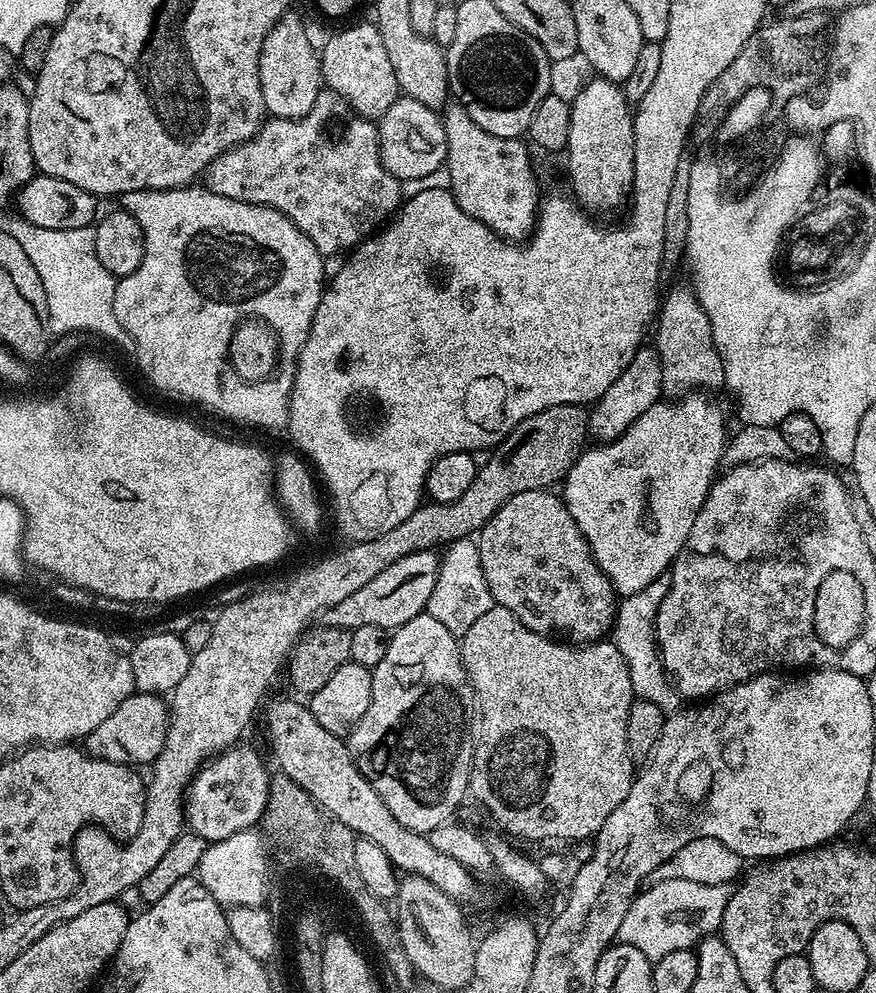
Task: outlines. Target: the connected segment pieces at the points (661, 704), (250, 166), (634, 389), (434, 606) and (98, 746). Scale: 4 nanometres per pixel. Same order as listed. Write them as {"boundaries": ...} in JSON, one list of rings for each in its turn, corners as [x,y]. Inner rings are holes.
{"boundaries":[[[[661,578],[650,583],[638,594],[623,597],[617,603],[616,615],[610,629],[610,639],[615,648],[622,654],[623,660],[630,670],[632,693],[637,699],[653,702],[666,714],[677,711],[682,704],[682,698],[675,687],[671,685],[663,664],[659,660],[659,649],[655,645],[655,629],[657,612],[662,600],[670,587],[667,579]]],[[[321,94],[314,102],[310,114],[306,114],[302,118],[297,120],[265,119],[261,123],[259,130],[249,140],[241,144],[235,144],[230,150],[226,150],[218,158],[212,160],[212,165],[207,168],[202,177],[203,187],[210,189],[214,194],[222,194],[226,198],[234,198],[238,202],[270,206],[274,210],[286,214],[290,218],[290,222],[294,222],[294,226],[298,226],[298,230],[302,230],[302,234],[306,234],[306,238],[310,238],[310,242],[314,242],[316,249],[324,256],[347,253],[349,250],[355,249],[356,245],[363,244],[369,236],[373,235],[399,209],[402,203],[402,195],[401,181],[394,179],[382,166],[380,161],[380,134],[377,125],[371,119],[353,115],[351,117],[352,121],[348,124],[348,129],[337,140],[332,140],[332,132],[328,127],[331,126],[336,112],[345,111],[345,108],[346,105],[339,96],[335,94]]],[[[642,346],[636,352],[626,370],[614,380],[614,385],[600,396],[589,411],[588,431],[602,442],[616,440],[626,429],[650,408],[661,401],[664,383],[662,382],[661,358],[655,347]]],[[[470,538],[456,540],[445,552],[441,557],[439,576],[434,592],[428,599],[426,611],[459,638],[473,625],[475,619],[494,606],[494,601],[489,586],[486,585],[485,575],[482,574],[479,545]]],[[[136,690],[126,698],[126,702],[122,702],[122,706],[118,706],[118,710],[114,710],[114,714],[110,714],[110,718],[106,718],[106,722],[102,722],[102,726],[85,736],[82,744],[91,756],[97,756],[99,760],[129,766],[152,766],[158,754],[162,754],[169,723],[170,708],[165,697]]]]}

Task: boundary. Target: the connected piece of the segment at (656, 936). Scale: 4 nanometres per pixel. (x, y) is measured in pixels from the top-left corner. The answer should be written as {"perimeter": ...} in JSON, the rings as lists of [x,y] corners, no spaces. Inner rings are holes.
{"perimeter":[[[686,878],[656,880],[650,884],[630,902],[630,910],[626,910],[626,918],[618,926],[617,937],[619,943],[642,950],[653,962],[674,954],[674,950],[695,949],[704,937],[715,933],[722,914],[726,914],[726,902],[732,896],[732,888],[727,884],[708,886],[706,882],[688,882]]]}

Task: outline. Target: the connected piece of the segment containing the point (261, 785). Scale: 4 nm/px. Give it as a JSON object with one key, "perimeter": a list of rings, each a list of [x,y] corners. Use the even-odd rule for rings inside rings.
{"perimeter":[[[245,742],[212,757],[193,777],[183,799],[183,819],[203,840],[215,842],[249,831],[261,823],[267,806],[270,773],[264,760]]]}

